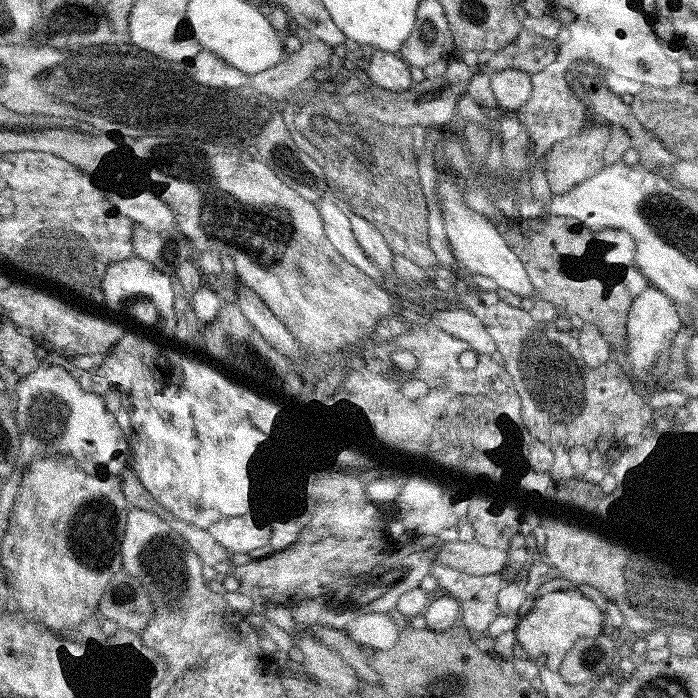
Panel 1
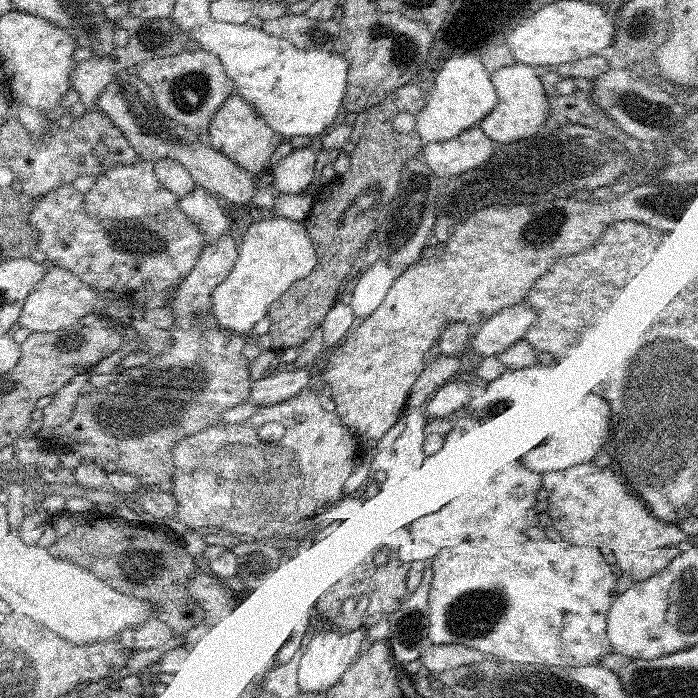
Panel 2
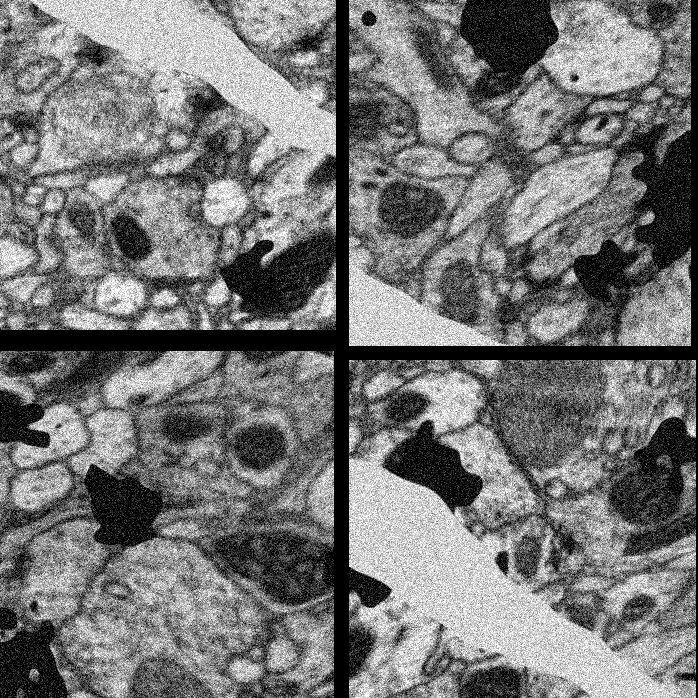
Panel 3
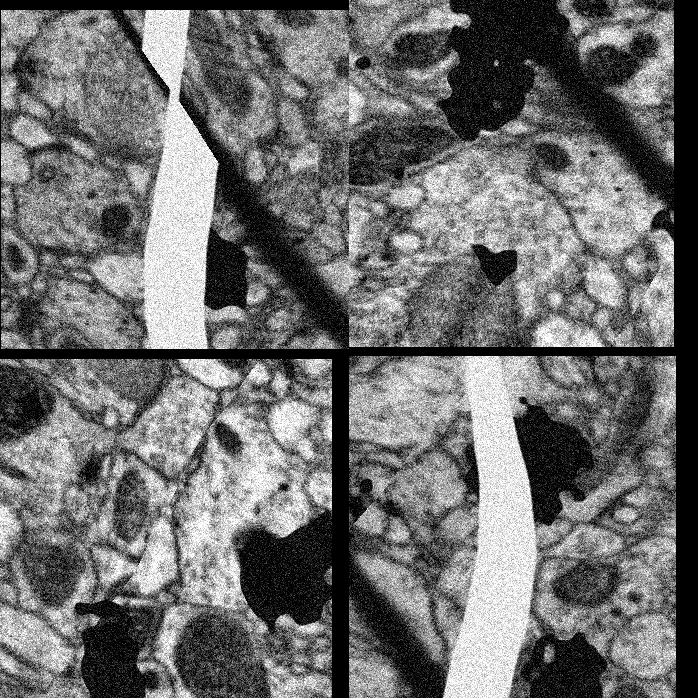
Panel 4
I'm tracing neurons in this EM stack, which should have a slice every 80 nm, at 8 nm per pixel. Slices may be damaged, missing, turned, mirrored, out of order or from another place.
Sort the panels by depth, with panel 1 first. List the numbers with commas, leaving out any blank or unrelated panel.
1, 2, 4, 3

